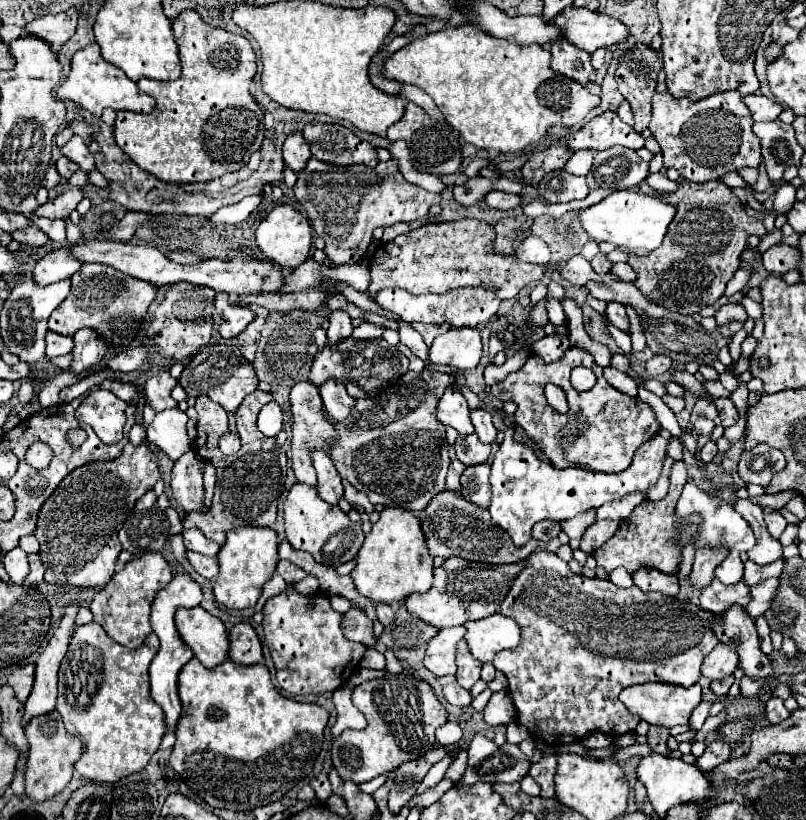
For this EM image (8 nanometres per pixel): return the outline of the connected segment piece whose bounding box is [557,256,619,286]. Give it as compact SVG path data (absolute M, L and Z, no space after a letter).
M573 256L569 260L563 260L559 262L559 268L557 268L559 276L571 284L585 284L587 280L593 280L595 282L610 282L611 280L619 280L612 274L599 275L593 272L593 268L589 266L589 262L583 258L583 256Z

